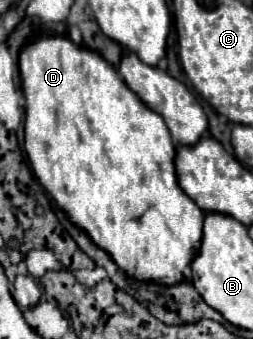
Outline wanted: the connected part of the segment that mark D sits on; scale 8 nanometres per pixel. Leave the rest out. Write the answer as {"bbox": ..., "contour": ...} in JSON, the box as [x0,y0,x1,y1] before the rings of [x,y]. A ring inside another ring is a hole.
{"bbox":[19,37,203,285],"contour":[[[41,37],[41,39],[29,43],[19,55],[19,73],[21,73],[21,79],[23,79],[23,93],[25,93],[25,99],[27,99],[27,107],[25,107],[25,113],[27,113],[27,117],[25,117],[25,151],[27,151],[31,167],[33,167],[33,173],[37,175],[39,183],[49,191],[49,195],[55,199],[57,207],[99,249],[103,249],[129,279],[133,279],[133,281],[151,281],[151,283],[159,283],[159,285],[179,283],[183,279],[185,267],[193,261],[193,257],[197,255],[197,249],[201,245],[203,211],[187,195],[183,195],[183,191],[177,183],[177,175],[175,175],[177,147],[171,139],[171,133],[169,133],[163,117],[157,115],[155,111],[151,111],[145,103],[141,103],[127,89],[127,85],[123,83],[119,73],[103,57],[99,57],[91,49],[77,47],[75,43],[71,43],[65,37]]]}

